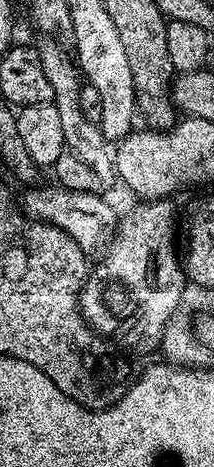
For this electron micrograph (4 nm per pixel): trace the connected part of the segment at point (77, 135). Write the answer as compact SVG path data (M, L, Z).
M45 40L47 42L39 46L43 72L47 72L47 80L51 80L53 89L52 105L57 107L59 120L63 124L63 140L68 150L75 152L79 160L90 165L95 176L99 177L103 188L118 183L117 169L114 166L114 147L101 134L101 128L98 123L92 122L83 114L83 108L80 107L80 90L83 85L82 75L75 65L74 59L69 58L56 46L56 41Z

